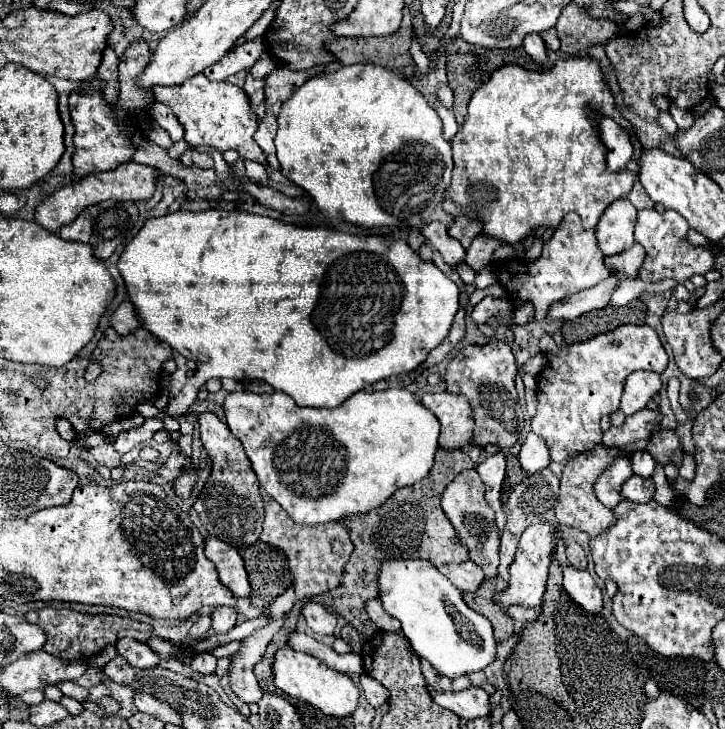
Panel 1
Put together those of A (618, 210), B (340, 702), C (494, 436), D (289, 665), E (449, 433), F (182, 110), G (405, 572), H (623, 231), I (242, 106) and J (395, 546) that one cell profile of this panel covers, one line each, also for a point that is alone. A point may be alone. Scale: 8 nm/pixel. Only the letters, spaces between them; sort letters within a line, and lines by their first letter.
A H
B D
C
E
F I
G
J

